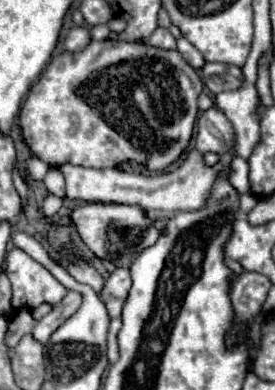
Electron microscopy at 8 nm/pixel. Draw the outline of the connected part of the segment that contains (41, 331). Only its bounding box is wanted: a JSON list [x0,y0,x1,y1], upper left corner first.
[32,291,82,343]

